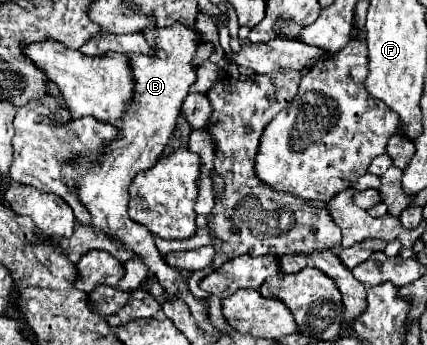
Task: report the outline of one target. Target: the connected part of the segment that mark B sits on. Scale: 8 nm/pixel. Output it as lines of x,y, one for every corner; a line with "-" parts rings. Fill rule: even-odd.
170,24
166,28
146,28
146,32
142,34
146,36
146,42
154,48
154,54
128,56
130,70
134,72
134,104
130,106
130,112
126,112
126,120
118,124
118,136
112,142
106,142
106,150
102,156
98,156
98,160
78,156
76,160
62,164
62,178
66,180
66,186
76,192
80,204
88,208
92,216
92,226
102,230
112,240
120,242
134,256
138,256
148,266
148,274
164,286
166,294
186,302
194,320
202,322
208,316
206,300
194,298
190,294
188,284
180,276
180,272
170,268
160,256
158,248
154,246
152,234
128,218
128,186
136,172
148,170
162,154
176,126
182,102
188,96
188,88
196,80
196,68
190,66
190,60
200,46
200,34
182,24

